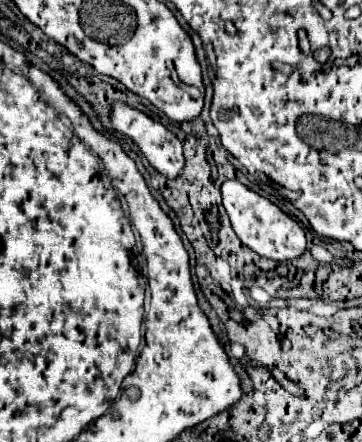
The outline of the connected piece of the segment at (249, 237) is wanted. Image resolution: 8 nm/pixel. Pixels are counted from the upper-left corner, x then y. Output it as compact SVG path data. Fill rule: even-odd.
M228 180L222 184L222 204L228 212L236 236L256 254L272 260L292 260L306 250L306 236L304 230L298 226L298 222L294 222L276 204L252 192L238 180Z

